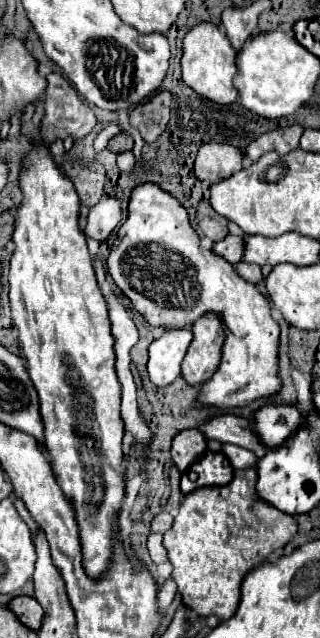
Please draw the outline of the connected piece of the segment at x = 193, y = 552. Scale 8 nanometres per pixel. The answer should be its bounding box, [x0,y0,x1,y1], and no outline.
[163,464,297,620]

